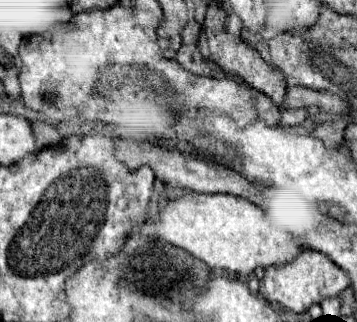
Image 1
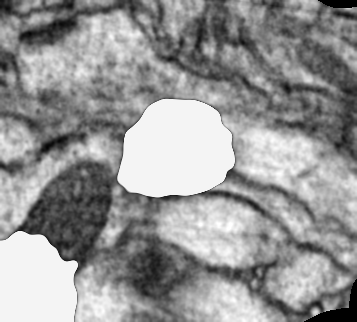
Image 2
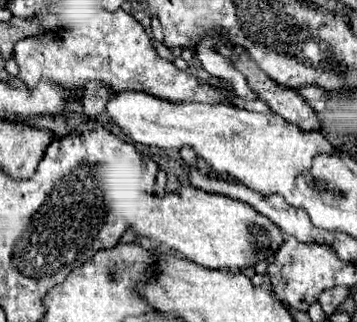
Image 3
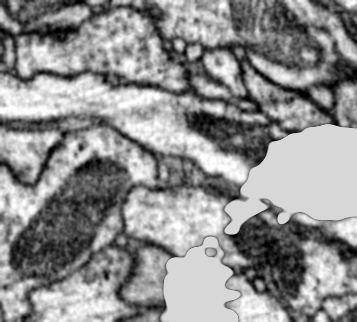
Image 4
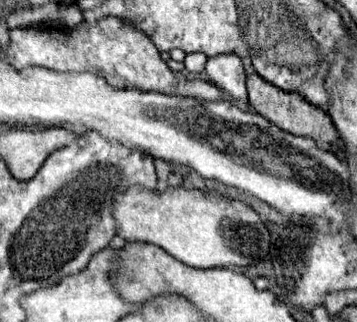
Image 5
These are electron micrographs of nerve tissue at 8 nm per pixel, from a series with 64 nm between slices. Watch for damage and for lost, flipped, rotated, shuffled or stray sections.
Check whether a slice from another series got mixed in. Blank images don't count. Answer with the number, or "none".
none

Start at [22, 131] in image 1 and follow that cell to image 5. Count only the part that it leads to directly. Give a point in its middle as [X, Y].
[25, 152]

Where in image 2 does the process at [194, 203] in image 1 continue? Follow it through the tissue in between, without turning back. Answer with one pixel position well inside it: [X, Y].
[219, 232]

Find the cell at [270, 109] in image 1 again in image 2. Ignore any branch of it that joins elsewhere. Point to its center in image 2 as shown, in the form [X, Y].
[255, 100]

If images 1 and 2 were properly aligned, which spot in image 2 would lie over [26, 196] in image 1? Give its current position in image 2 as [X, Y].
[26, 196]

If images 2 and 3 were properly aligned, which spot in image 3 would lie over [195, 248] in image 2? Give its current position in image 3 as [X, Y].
[196, 248]

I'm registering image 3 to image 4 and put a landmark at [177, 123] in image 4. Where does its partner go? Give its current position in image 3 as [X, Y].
[178, 123]

